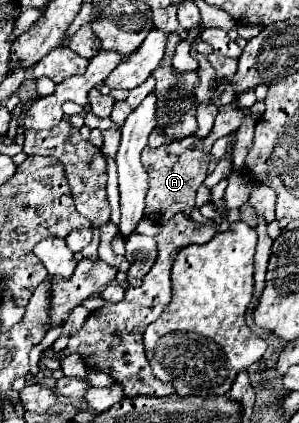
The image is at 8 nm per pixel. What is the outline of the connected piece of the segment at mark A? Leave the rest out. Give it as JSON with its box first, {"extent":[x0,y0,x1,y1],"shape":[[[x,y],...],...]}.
{"extent":[141,136,209,224],"shape":[[[187,136],[159,148],[145,148],[141,152],[141,162],[149,172],[145,216],[155,224],[165,224],[177,212],[189,216],[195,208],[195,192],[203,184],[209,166],[209,154],[203,150],[203,140],[197,136]]]}

